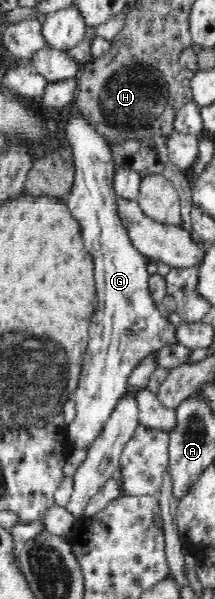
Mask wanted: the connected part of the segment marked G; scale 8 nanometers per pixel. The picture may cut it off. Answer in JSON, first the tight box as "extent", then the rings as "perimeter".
{"extent":[63,117,175,451],"perimeter":[[[71,117],[65,123],[63,131],[71,155],[74,158],[75,176],[69,194],[65,202],[70,208],[71,215],[79,223],[82,238],[86,250],[93,258],[93,277],[96,285],[96,301],[94,302],[94,313],[91,318],[88,331],[89,341],[85,355],[83,355],[82,370],[78,387],[75,391],[75,408],[77,410],[75,421],[67,429],[67,438],[72,448],[79,451],[87,451],[97,439],[109,417],[115,411],[121,398],[128,391],[127,380],[131,377],[133,370],[161,347],[175,344],[174,318],[163,318],[156,308],[156,301],[152,298],[149,290],[149,273],[147,264],[149,259],[139,253],[130,240],[128,229],[124,226],[116,203],[116,191],[114,190],[115,160],[111,153],[108,141],[91,126],[83,117]]]}

